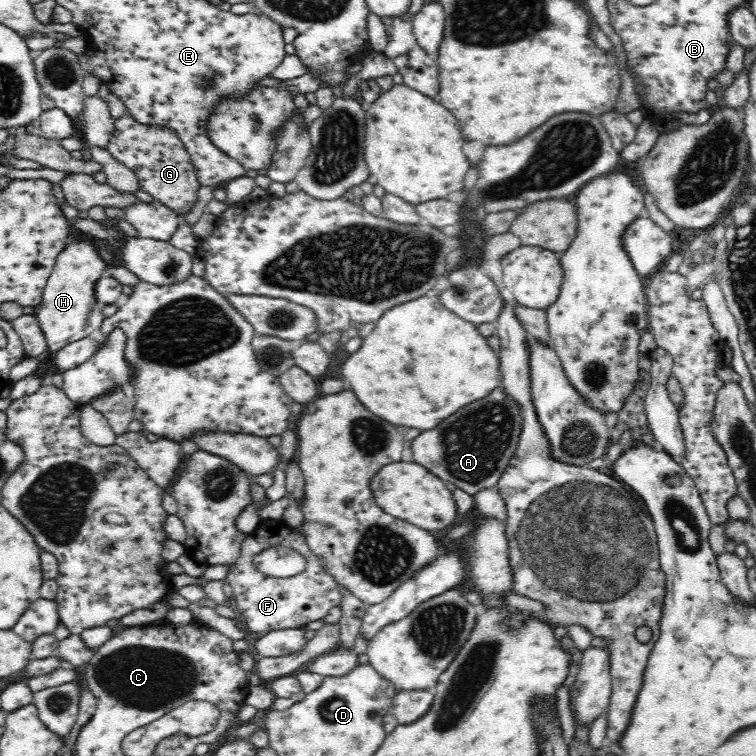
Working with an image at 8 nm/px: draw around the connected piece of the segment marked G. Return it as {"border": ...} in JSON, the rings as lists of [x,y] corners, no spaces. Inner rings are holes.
{"border":[[[126,112],[123,117],[115,120],[114,132],[106,149],[118,162],[134,171],[139,189],[148,192],[156,202],[171,208],[178,216],[184,216],[191,211],[201,184],[190,155],[173,130],[163,126],[140,124]]]}

